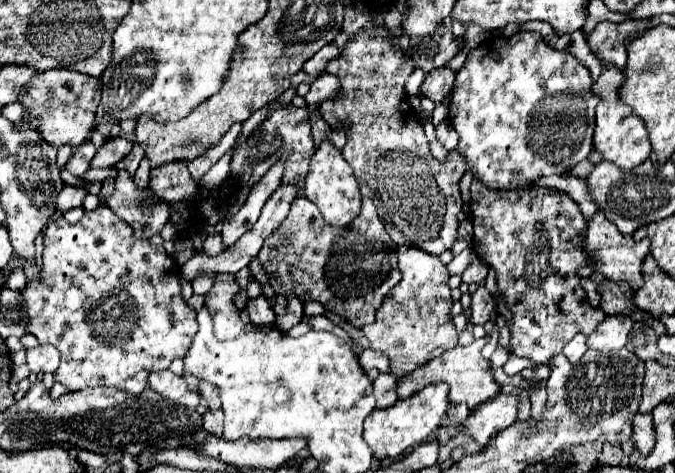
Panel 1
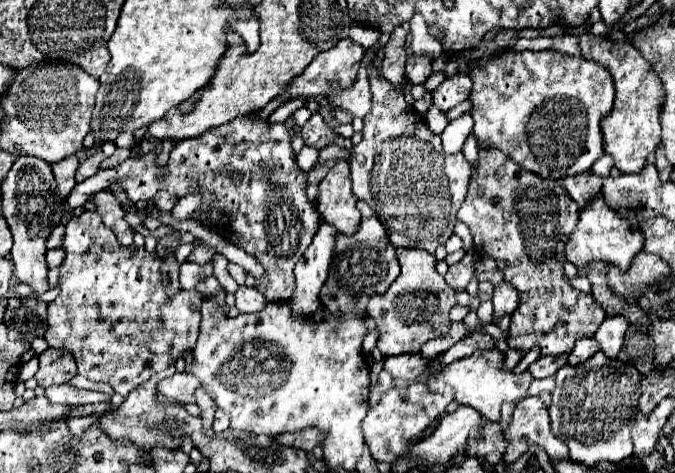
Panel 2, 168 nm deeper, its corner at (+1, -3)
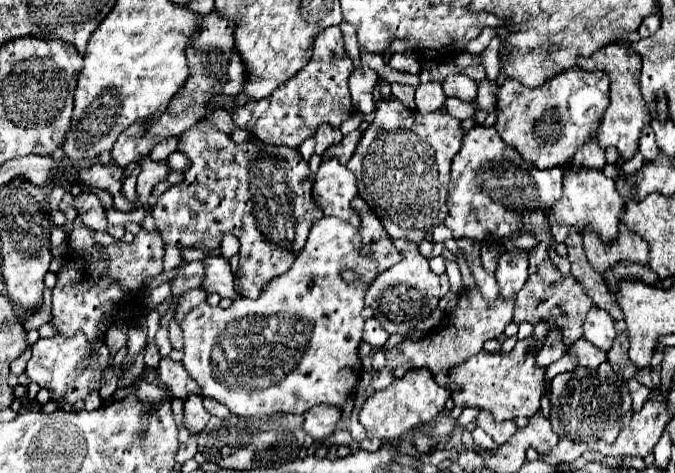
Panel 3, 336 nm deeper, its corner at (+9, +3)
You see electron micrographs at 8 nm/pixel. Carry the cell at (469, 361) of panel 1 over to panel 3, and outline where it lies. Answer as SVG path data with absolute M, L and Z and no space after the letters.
M529 339L517 341L511 353L479 351L465 363L451 369L449 383L459 387L459 391L453 391L455 405L487 409L497 421L513 417L533 417L539 411L541 397L545 397L551 389L551 385L545 381L545 369L535 365L535 355L531 353Z

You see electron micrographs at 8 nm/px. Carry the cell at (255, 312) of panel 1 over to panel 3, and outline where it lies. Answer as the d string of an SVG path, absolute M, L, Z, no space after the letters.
M205 257L203 259L205 265L205 277L203 277L203 289L207 293L219 293L221 297L229 297L235 299L237 291L235 291L235 275L229 267L229 261L223 257Z

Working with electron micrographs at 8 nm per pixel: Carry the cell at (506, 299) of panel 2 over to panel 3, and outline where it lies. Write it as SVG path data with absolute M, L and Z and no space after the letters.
M513 249L501 255L495 275L499 281L499 293L503 297L515 297L515 293L521 291L521 287L527 281L527 267L529 267L527 249Z

